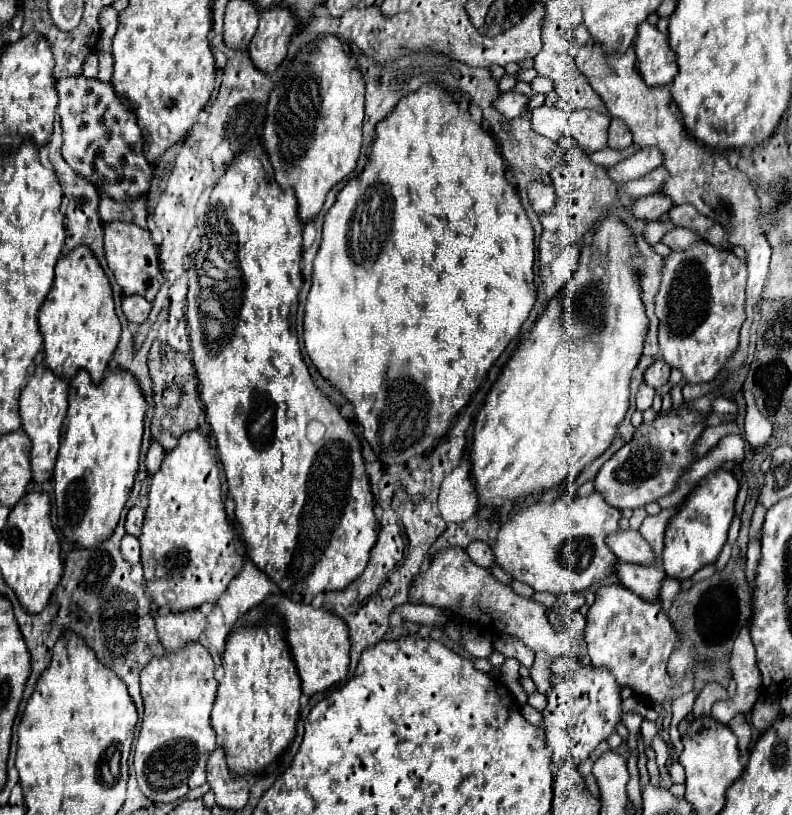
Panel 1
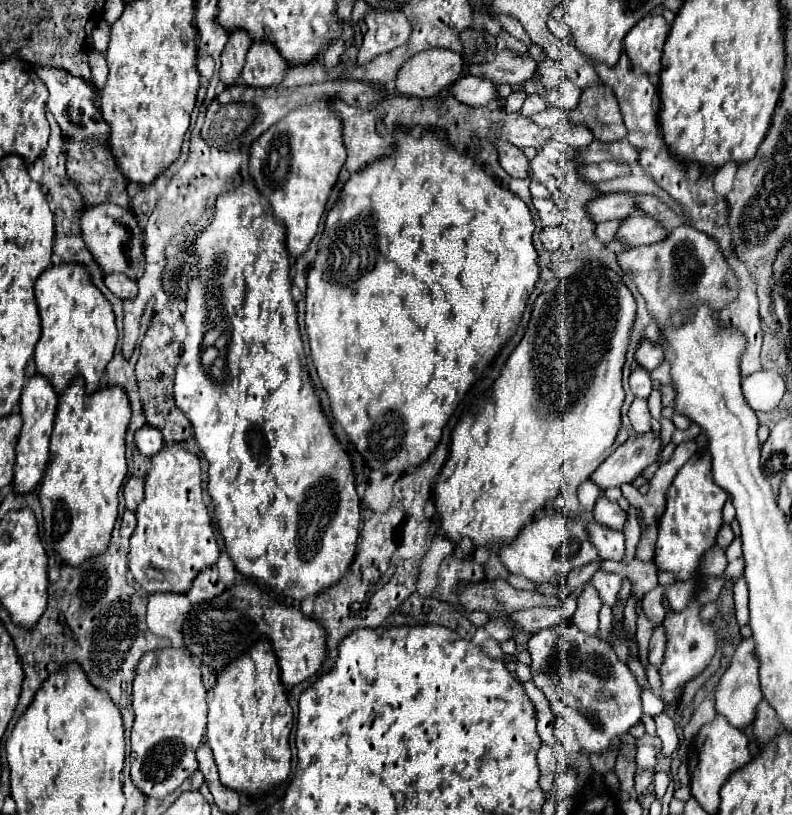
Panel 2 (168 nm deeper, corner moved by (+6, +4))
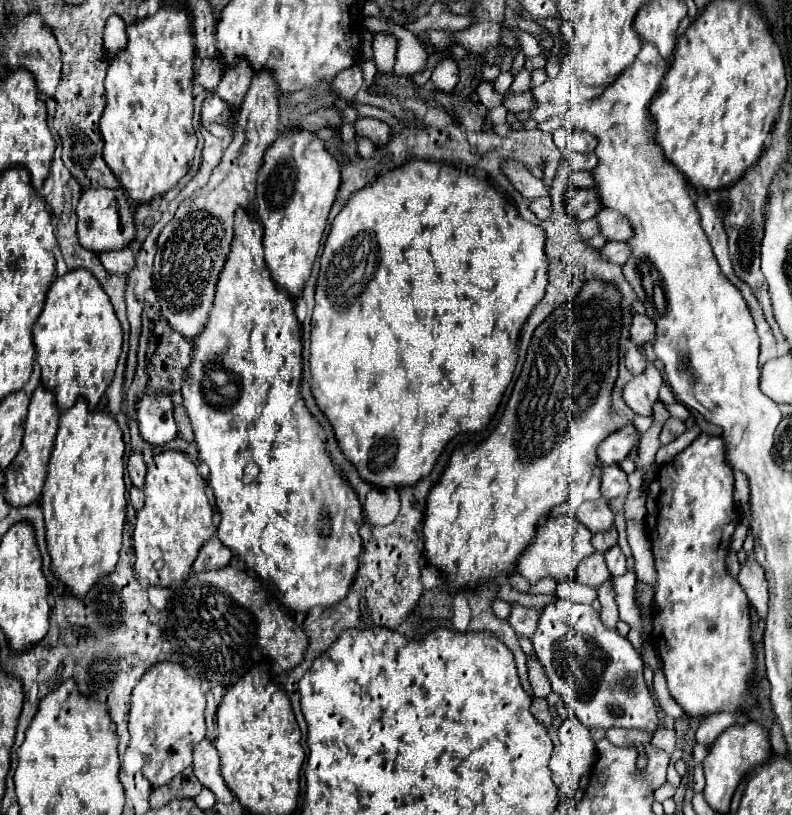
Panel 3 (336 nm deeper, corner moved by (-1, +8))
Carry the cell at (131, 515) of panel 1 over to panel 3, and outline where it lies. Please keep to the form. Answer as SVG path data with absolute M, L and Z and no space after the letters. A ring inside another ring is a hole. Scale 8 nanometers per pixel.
M132 452L130 460L128 460L128 474L132 478L132 484L136 486L144 486L144 476L146 476L146 462L144 456L140 452Z

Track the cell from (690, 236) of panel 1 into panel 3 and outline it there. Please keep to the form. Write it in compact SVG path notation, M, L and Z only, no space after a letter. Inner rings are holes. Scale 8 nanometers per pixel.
M604 208L604 210L596 216L596 220L598 220L600 232L602 232L608 240L628 242L628 238L632 238L632 226L628 226L628 218L622 218L620 214L616 214L616 210Z

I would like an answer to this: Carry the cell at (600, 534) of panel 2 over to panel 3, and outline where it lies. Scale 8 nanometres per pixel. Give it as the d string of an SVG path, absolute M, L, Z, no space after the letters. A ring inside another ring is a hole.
M604 498L596 500L596 502L584 502L578 512L576 518L592 532L604 532L604 530L612 530L612 526L616 526L616 514L612 512L610 504L604 502Z

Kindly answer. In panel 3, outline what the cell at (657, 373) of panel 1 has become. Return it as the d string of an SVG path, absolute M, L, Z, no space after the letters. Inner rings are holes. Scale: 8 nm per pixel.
M634 314L630 326L630 340L636 346L646 346L652 344L652 334L656 334L656 326L652 326L652 320L646 314Z

